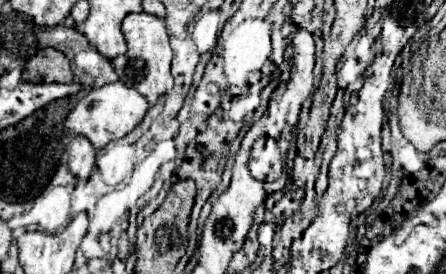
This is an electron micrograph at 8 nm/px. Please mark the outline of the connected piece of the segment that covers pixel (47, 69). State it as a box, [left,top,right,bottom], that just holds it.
[22,48,74,84]

